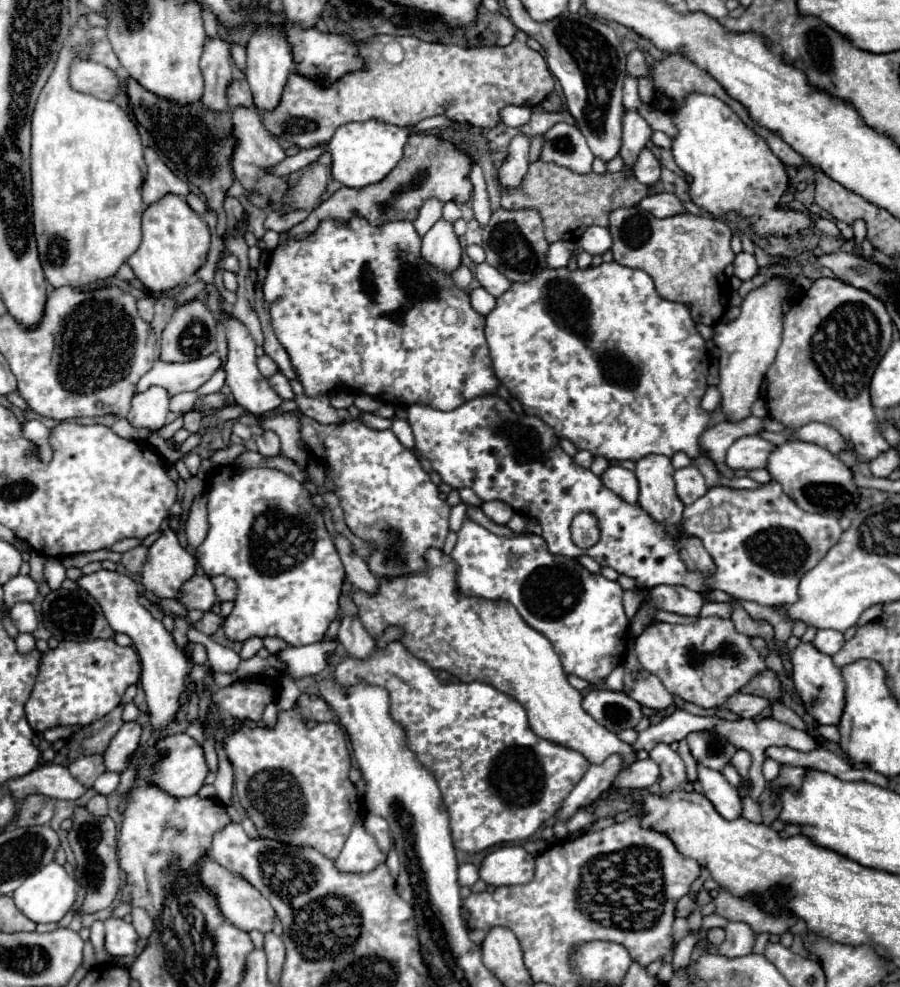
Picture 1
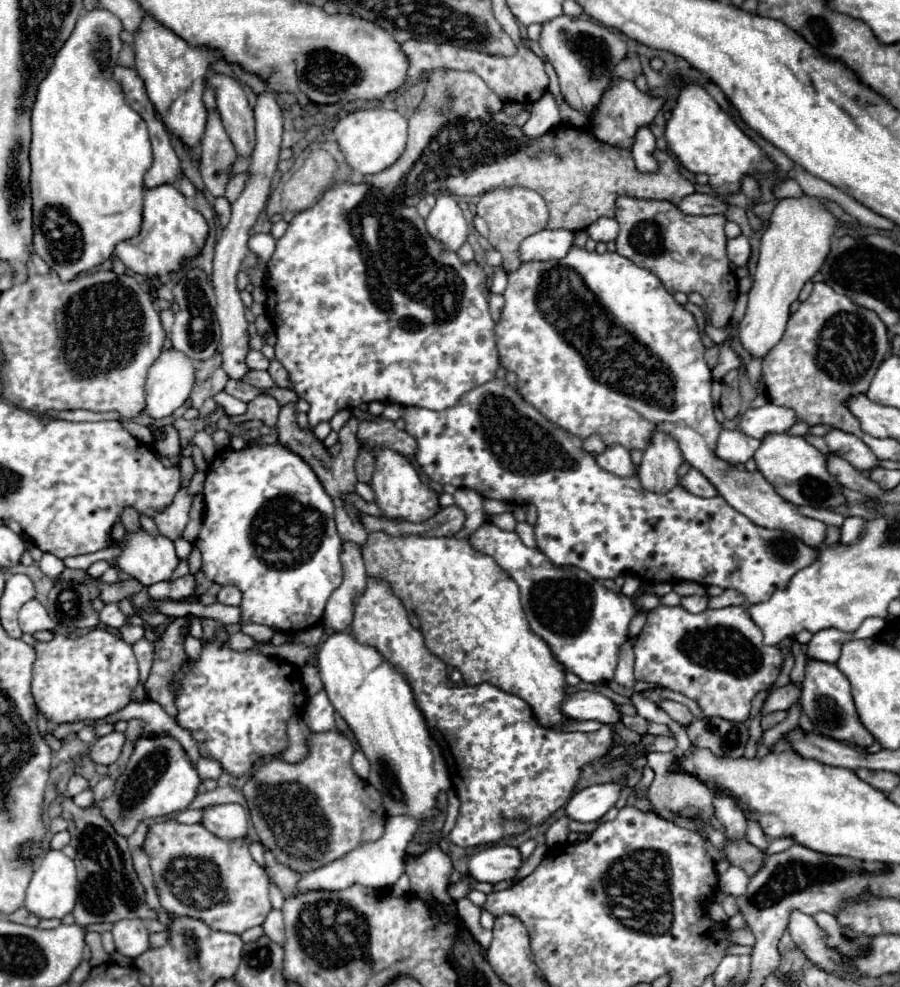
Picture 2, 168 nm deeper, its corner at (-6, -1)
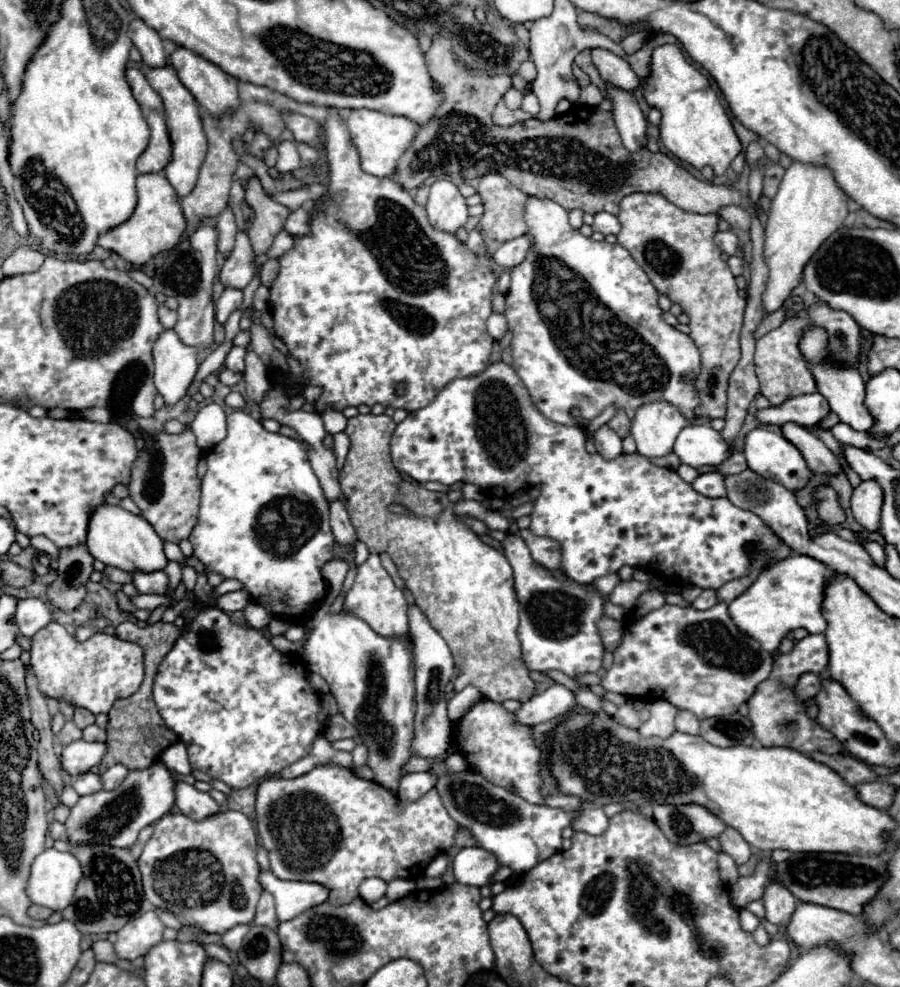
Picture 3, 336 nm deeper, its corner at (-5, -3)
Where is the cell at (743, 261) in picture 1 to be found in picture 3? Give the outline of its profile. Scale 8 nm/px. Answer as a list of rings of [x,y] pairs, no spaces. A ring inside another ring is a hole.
[[[727,230],[727,232],[717,232],[717,234],[715,234],[715,244],[719,246],[719,250],[723,250],[723,252],[729,254],[729,256],[739,254],[739,250],[741,250],[739,240],[737,240],[737,236],[735,236],[731,230]]]

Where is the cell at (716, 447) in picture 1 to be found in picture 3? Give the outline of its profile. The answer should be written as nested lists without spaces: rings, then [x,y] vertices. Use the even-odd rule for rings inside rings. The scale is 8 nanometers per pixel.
[[[807,394],[807,396],[791,398],[781,406],[757,410],[755,420],[757,424],[773,424],[773,426],[783,426],[787,422],[799,426],[815,426],[827,412],[829,412],[829,404],[821,394]]]

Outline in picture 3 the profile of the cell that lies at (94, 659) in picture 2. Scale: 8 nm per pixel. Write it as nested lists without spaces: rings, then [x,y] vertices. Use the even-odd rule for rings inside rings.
[[[49,622],[31,638],[31,668],[43,696],[101,714],[109,712],[117,700],[139,690],[143,682],[143,650],[105,632],[97,632],[97,636],[93,634],[85,642],[75,642],[61,624]]]

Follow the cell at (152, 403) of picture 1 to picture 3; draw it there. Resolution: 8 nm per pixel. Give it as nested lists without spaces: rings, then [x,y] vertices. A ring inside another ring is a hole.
[[[165,330],[153,346],[157,394],[163,396],[165,406],[175,406],[185,394],[199,368],[197,350],[187,348],[173,330]]]

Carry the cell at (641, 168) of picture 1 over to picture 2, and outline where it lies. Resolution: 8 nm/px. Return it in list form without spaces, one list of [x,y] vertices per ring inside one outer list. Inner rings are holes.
[[[648,126],[638,128],[638,132],[634,136],[634,144],[630,148],[638,170],[642,170],[642,172],[656,172],[658,170],[658,162],[652,156],[654,148],[656,148],[656,138],[654,138],[652,130]]]

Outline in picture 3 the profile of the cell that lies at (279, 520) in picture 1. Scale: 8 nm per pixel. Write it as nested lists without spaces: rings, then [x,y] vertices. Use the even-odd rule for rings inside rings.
[[[233,412],[227,416],[227,438],[221,440],[209,454],[207,454],[207,474],[201,482],[201,508],[199,508],[199,520],[197,526],[193,528],[189,542],[193,544],[193,556],[201,560],[205,566],[205,574],[219,574],[225,580],[239,580],[243,584],[243,590],[253,598],[253,602],[261,604],[267,608],[271,616],[279,616],[291,624],[305,624],[311,610],[327,596],[327,582],[323,580],[323,564],[333,560],[333,534],[329,526],[329,502],[327,496],[319,484],[319,478],[315,476],[309,454],[305,446],[293,438],[281,436],[281,434],[271,434],[267,432],[259,420],[249,416],[247,412]]]

